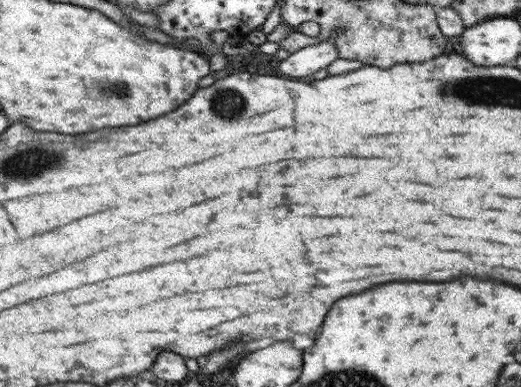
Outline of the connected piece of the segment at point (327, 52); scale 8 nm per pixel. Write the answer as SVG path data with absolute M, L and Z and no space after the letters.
M326 40L289 55L280 61L279 69L289 79L301 80L303 76L310 76L321 68L328 68L339 56L334 40Z

